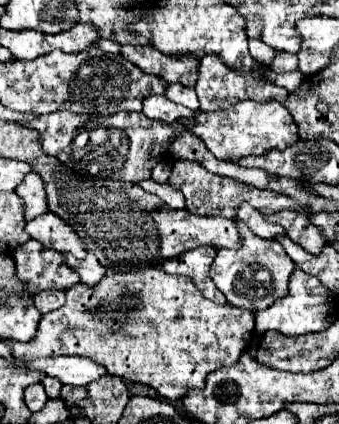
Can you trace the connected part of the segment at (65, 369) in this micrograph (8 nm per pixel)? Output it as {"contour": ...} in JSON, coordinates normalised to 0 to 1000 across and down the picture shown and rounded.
{"contour":[[[239,840],[109,844],[109,849],[86,854],[86,868],[121,873],[139,887],[162,887],[186,906],[209,906],[209,910],[251,910],[298,887],[316,887],[316,873],[298,858],[286,858],[263,844],[239,844]]]}

